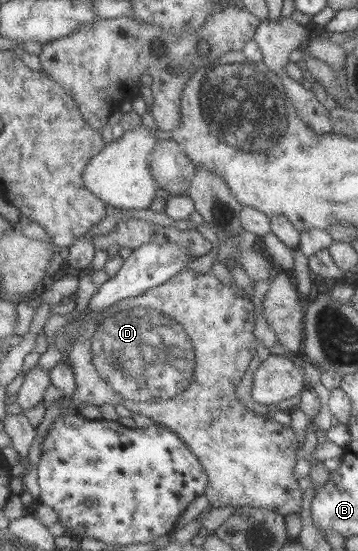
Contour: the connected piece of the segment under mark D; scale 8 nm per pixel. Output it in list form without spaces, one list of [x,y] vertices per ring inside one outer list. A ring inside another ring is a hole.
[[[185,267],[168,281],[143,291],[136,297],[117,301],[102,313],[80,313],[74,321],[62,326],[69,339],[65,362],[74,372],[73,392],[61,401],[45,407],[42,421],[34,429],[34,439],[28,447],[29,469],[37,469],[42,436],[65,407],[123,404],[130,412],[148,417],[152,422],[173,431],[204,468],[207,482],[203,494],[211,507],[247,505],[268,508],[285,516],[299,513],[304,492],[298,486],[293,467],[299,444],[294,431],[261,414],[251,412],[238,401],[235,387],[250,360],[257,356],[252,333],[254,305],[234,284],[223,285],[210,271],[205,274]]]

